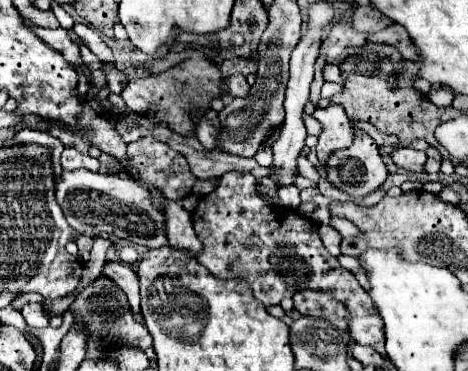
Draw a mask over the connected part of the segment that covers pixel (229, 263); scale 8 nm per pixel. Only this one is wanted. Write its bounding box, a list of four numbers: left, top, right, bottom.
[192,173,385,355]

